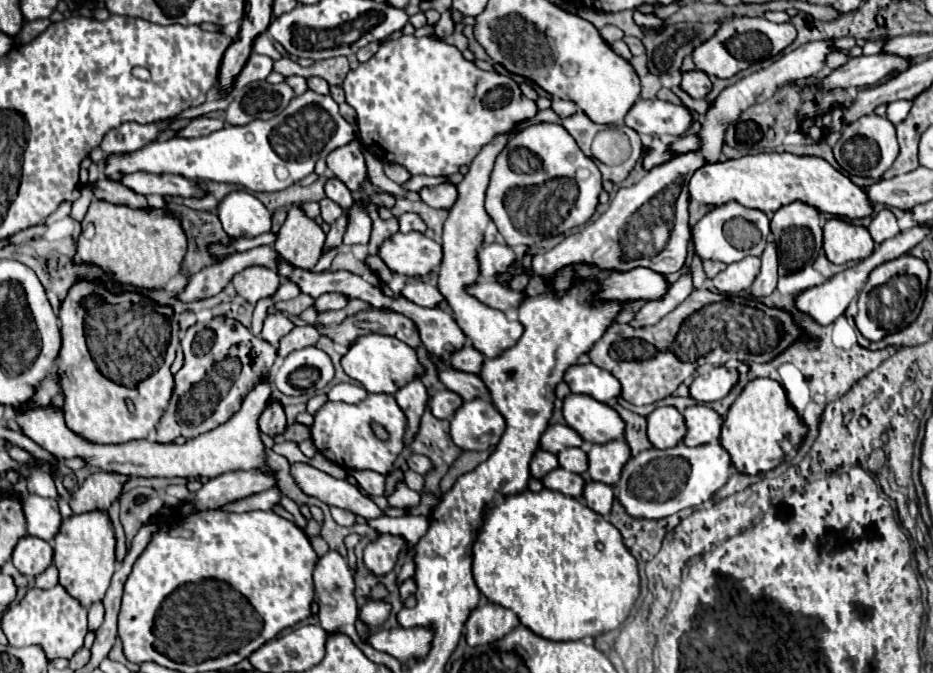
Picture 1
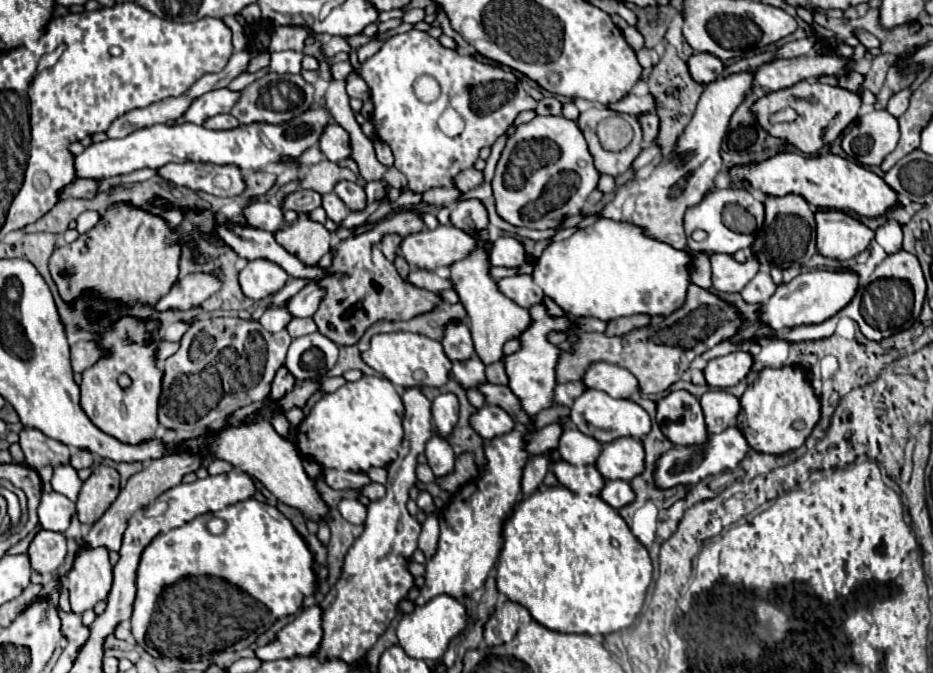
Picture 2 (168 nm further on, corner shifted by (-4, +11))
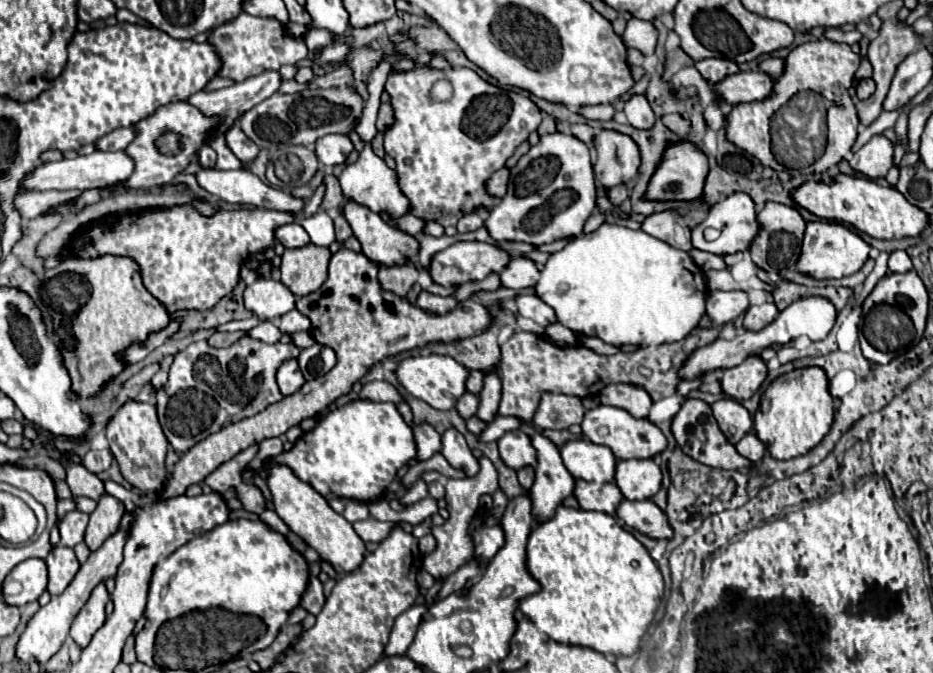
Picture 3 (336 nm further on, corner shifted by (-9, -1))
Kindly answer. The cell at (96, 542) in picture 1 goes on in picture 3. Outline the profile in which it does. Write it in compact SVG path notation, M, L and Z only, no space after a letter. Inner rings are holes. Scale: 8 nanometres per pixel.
M101 581L93 591L89 601L83 605L79 615L71 625L71 637L79 647L87 647L93 633L105 623L105 605L109 601L109 591Z

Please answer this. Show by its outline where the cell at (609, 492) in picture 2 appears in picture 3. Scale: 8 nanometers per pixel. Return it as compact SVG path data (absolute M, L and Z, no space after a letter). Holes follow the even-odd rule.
M623 499L617 507L617 517L625 525L629 525L649 537L671 539L667 517L651 499L635 501L635 503L631 503L629 499Z

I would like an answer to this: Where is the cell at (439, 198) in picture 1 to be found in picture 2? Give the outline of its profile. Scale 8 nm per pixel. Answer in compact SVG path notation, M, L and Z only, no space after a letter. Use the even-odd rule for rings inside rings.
M466 169L466 171L462 171L454 181L456 181L456 187L458 187L462 193L466 193L466 191L476 189L476 187L480 187L480 185L484 183L484 173L478 171L478 169Z

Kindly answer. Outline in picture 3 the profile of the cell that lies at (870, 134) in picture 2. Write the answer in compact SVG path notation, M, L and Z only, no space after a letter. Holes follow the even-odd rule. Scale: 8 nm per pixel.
M873 135L869 143L851 155L849 163L869 179L885 177L893 165L893 143L885 135Z

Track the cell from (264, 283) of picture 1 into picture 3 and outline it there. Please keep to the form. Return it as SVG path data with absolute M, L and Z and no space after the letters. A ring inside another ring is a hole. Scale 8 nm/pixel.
M259 277L245 289L245 307L259 319L275 319L295 307L295 295L277 279Z

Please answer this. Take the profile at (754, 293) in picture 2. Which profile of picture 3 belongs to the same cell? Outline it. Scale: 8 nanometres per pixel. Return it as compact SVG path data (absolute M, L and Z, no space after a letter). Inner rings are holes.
M763 303L763 305L751 305L745 313L745 321L743 327L751 329L751 331L759 331L763 329L767 323L771 323L777 317L779 309L775 303Z

